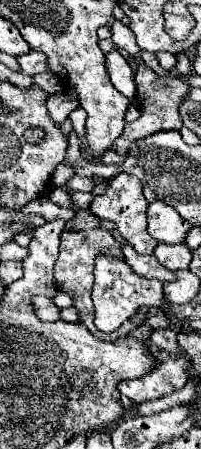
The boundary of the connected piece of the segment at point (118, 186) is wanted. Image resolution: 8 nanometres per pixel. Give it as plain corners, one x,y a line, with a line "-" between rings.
121,173
115,176
107,191
103,195
95,197
90,206
90,210
98,217
112,219
116,223
116,229
136,249
136,253
152,255
154,247
158,245
158,241
154,241
150,237
150,233
146,231
146,209
148,209
148,201
142,195
142,183
140,183
140,193
138,193
138,179
128,175
128,173

